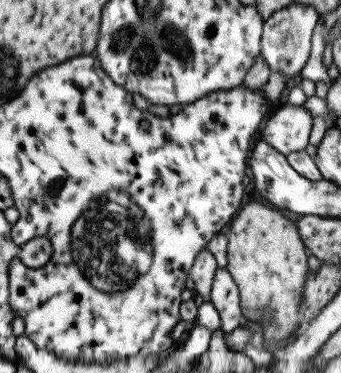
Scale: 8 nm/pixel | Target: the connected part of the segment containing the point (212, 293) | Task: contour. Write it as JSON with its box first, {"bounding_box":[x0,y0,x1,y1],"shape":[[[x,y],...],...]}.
{"bounding_box":[209,268,242,336],"shape":[[[218,268],[214,272],[209,291],[209,302],[219,315],[219,329],[227,336],[239,326],[242,315],[237,285],[224,268]]]}

